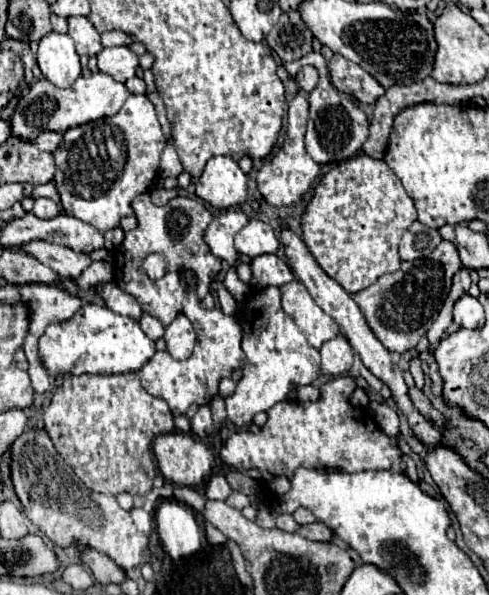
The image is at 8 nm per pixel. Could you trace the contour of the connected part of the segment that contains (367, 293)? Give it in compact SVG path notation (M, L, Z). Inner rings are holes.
M442 241L430 255L430 259L420 265L412 265L412 261L404 261L398 271L382 275L368 289L354 293L354 301L362 309L370 329L378 335L380 343L388 351L404 353L416 347L416 343L426 335L434 319L438 317L444 299L448 297L452 277L462 269L462 261L458 257L458 249L450 241Z

